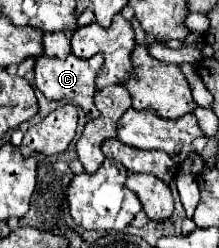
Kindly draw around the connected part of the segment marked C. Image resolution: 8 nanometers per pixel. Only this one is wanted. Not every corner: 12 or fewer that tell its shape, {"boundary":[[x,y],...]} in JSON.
{"boundary":[[38,56],[34,84],[96,118],[102,56]]}

